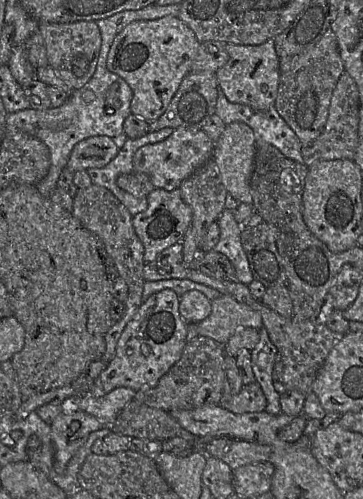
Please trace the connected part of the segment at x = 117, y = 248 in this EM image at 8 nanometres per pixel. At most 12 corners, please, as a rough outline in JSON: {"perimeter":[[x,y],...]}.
{"perimeter":[[106,188],[77,189],[73,216],[104,244],[128,286],[102,360],[142,305],[144,246],[133,216]]}

